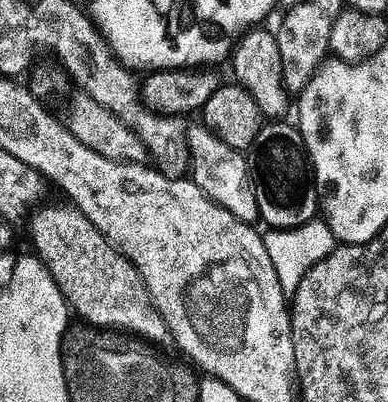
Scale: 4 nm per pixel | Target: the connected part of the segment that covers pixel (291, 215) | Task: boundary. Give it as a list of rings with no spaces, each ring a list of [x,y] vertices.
[[[270,121],[263,126],[260,137],[256,137],[254,147],[258,156],[252,159],[252,182],[256,202],[259,206],[261,222],[267,228],[275,231],[296,229],[305,223],[313,223],[320,215],[320,202],[318,194],[318,178],[314,176],[314,162],[308,153],[308,145],[304,141],[302,132],[293,122]]]

